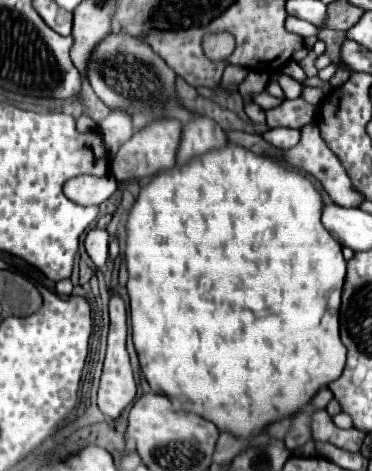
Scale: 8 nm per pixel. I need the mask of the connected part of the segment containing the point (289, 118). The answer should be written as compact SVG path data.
M285 100L281 106L267 110L267 126L269 128L303 128L311 124L315 118L315 108L305 100Z

